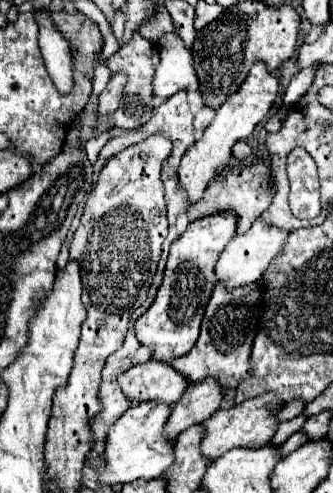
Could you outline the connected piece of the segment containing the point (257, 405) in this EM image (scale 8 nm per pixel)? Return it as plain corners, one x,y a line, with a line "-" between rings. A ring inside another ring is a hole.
264,393
262,397
254,397
244,401
242,405
236,405
232,409
226,411
216,411
212,417
208,417
202,427
204,427
204,437
202,437
202,455
208,461
216,461
218,457
222,457
226,451
236,449
236,447
244,447
244,449
258,449
264,447
266,443
270,443
278,421
276,421
276,413
272,413
274,409
274,393

